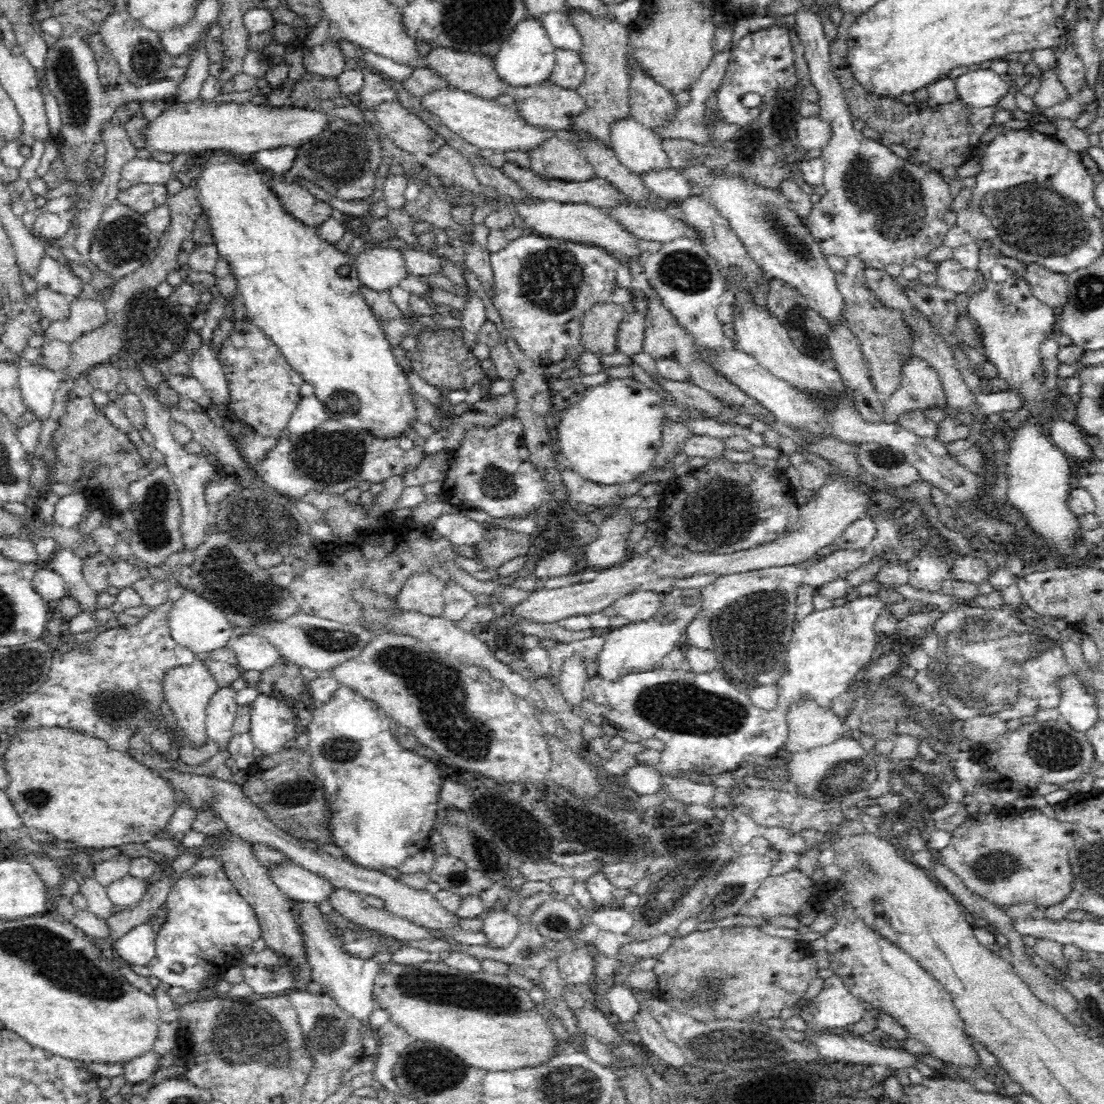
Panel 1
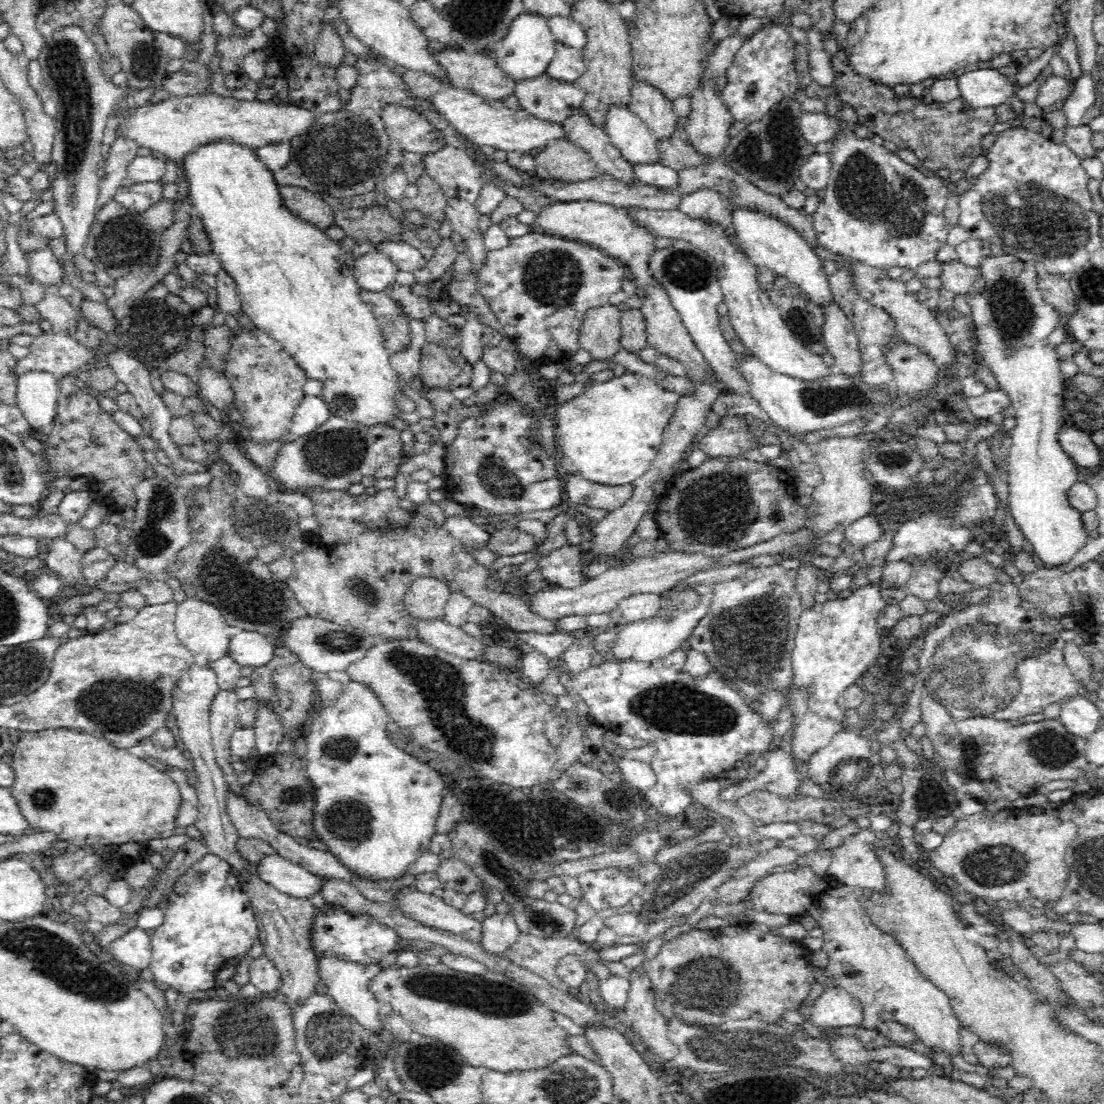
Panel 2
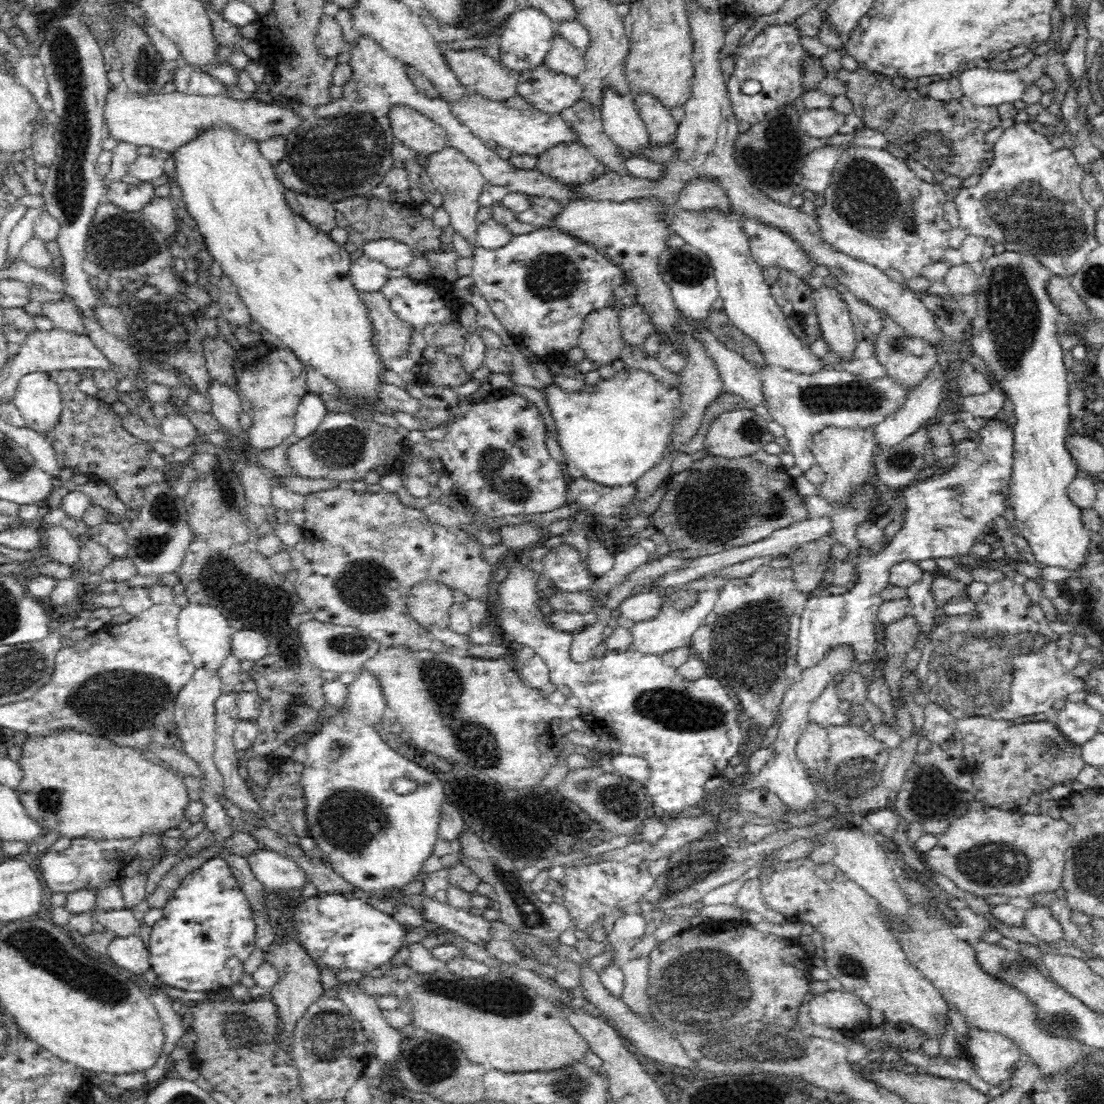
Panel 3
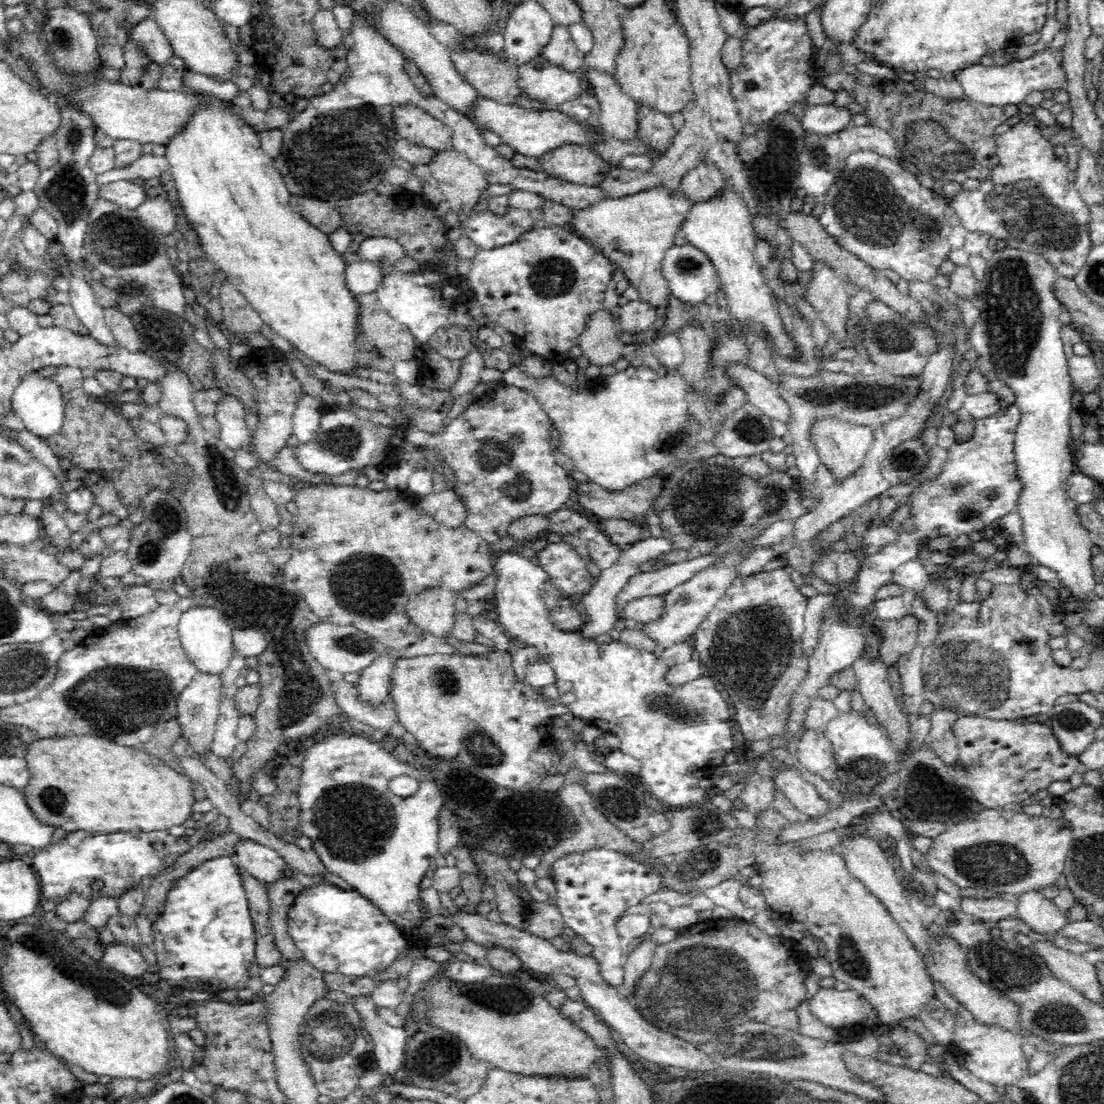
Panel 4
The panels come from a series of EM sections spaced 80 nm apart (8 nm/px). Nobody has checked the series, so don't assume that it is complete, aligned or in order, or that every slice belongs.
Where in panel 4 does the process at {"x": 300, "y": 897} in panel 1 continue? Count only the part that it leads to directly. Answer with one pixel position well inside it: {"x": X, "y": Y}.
{"x": 265, "y": 864}

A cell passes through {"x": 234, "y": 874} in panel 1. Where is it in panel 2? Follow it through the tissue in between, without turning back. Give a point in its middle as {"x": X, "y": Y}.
{"x": 284, "y": 922}

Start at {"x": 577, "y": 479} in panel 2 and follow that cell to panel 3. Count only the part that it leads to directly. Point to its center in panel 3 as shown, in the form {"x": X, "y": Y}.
{"x": 608, "y": 502}

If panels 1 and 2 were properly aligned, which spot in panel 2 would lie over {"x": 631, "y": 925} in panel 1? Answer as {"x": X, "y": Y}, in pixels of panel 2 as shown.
{"x": 631, "y": 925}

